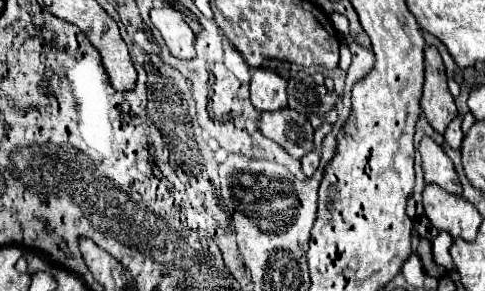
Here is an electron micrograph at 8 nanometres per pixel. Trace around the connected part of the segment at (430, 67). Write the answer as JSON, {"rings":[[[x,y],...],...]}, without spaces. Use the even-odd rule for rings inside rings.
{"rings":[[[435,47],[425,49],[425,85],[421,109],[437,133],[445,133],[447,125],[457,117],[455,99],[447,87],[445,65]]]}

